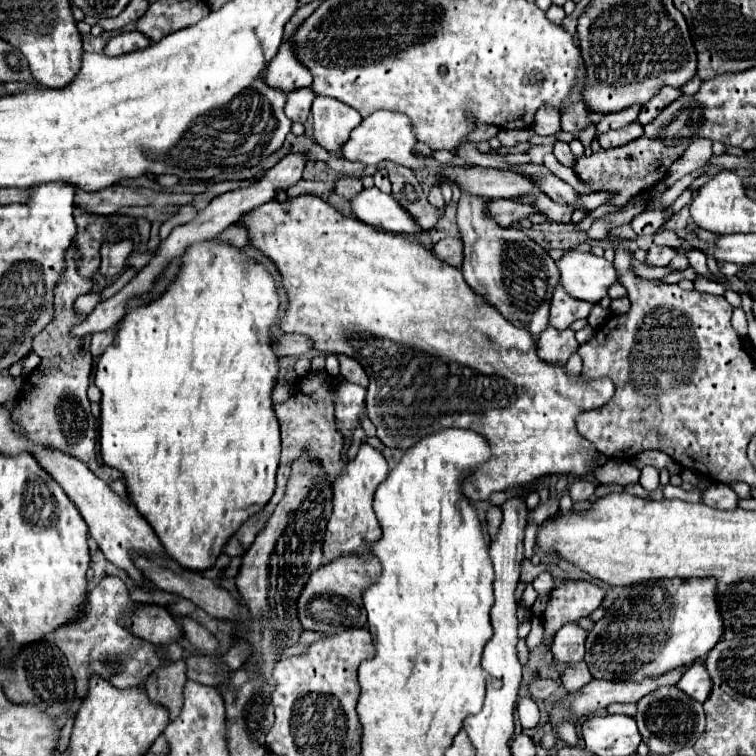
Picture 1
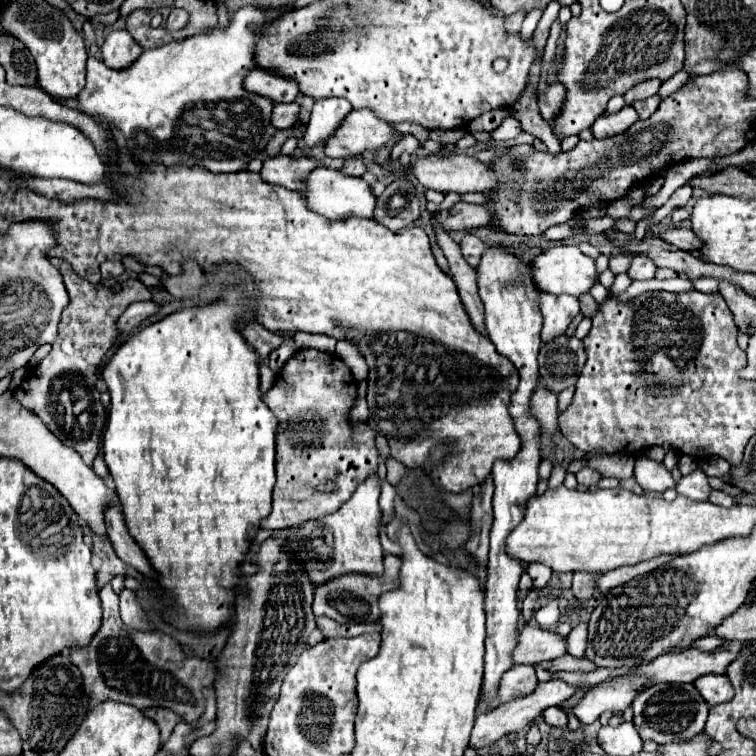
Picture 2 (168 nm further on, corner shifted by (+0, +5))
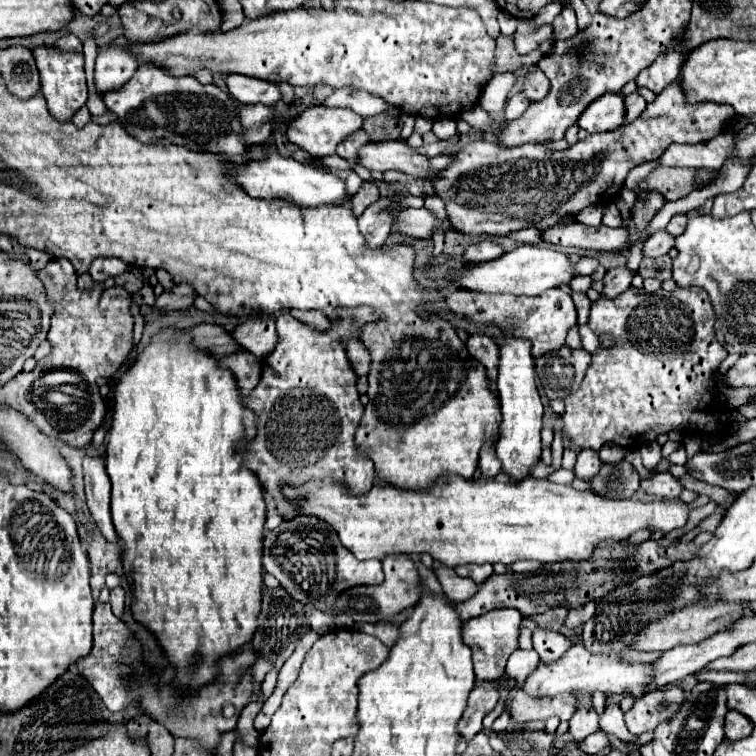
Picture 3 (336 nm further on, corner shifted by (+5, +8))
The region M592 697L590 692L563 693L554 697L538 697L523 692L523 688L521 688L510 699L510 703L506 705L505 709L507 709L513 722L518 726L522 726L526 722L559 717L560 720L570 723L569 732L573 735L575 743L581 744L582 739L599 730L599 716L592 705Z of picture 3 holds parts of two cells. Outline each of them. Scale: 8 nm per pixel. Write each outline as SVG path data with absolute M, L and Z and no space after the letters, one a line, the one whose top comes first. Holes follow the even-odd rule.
M523 688L518 689L509 702L505 709L518 726L536 720L548 720L549 717L559 717L560 720L569 722L578 704L577 698L570 693L538 697L523 692Z
M590 692L571 693L577 698L577 708L569 720L569 732L573 735L576 744L581 744L591 733L599 730L599 716L592 705Z

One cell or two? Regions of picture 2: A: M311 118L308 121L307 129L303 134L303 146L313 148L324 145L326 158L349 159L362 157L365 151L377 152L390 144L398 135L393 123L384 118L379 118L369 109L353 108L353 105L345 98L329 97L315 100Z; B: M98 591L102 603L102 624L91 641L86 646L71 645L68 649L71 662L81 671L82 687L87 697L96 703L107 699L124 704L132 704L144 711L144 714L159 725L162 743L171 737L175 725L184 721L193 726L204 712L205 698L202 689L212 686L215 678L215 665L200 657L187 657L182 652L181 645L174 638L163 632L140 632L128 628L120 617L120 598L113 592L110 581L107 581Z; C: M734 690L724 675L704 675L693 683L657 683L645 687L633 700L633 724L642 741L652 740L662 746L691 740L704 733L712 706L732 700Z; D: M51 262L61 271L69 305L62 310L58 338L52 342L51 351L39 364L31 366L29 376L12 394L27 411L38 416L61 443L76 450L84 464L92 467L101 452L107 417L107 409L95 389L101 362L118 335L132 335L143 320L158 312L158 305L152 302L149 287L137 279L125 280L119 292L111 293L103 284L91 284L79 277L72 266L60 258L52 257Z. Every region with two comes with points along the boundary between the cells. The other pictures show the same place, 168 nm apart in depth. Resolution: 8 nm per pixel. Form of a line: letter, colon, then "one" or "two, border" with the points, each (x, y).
A: two, border (353, 108), (344, 117), (338, 128), (324, 142), (324, 145)
B: two, border (143, 710), (147, 706), (168, 707), (175, 711), (182, 720)
C: two, border (693, 683), (694, 688), (710, 706)
D: two, border (151, 301), (133, 301), (116, 320), (115, 327), (118, 334)

